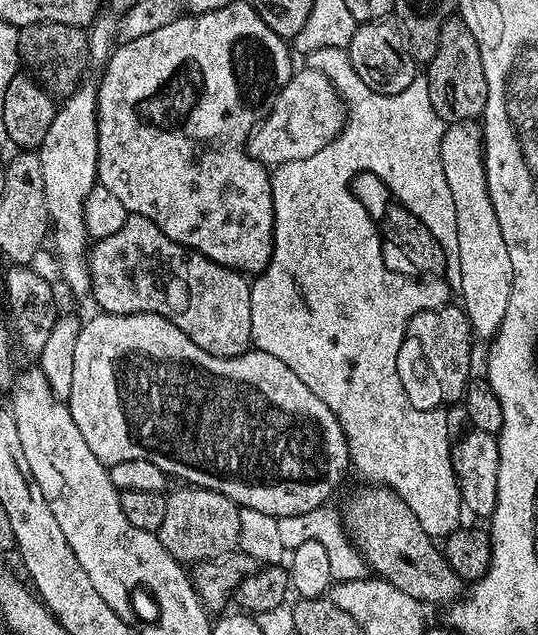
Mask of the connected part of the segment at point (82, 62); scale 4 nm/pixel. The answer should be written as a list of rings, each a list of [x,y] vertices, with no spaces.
[[[40,22],[21,29],[18,33],[18,55],[21,67],[55,98],[71,96],[87,79],[86,67],[92,64],[87,29],[64,26],[64,22]]]

